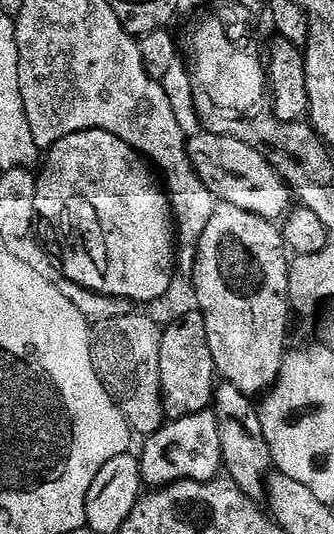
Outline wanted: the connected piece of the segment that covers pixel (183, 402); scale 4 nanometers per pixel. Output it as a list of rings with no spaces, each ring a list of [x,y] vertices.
[[[200,312],[185,313],[161,330],[159,347],[159,375],[161,376],[161,403],[169,421],[210,408],[215,392],[215,370],[211,347],[207,343],[207,327]]]

